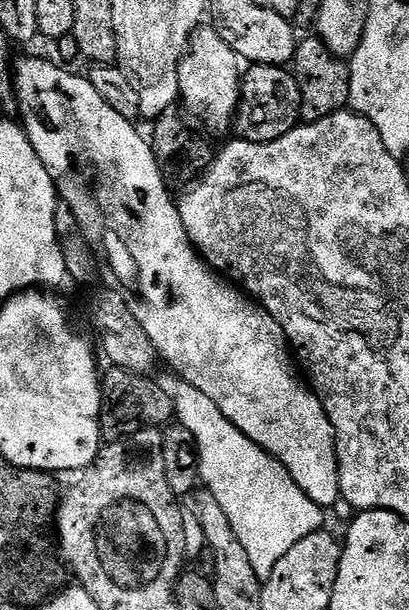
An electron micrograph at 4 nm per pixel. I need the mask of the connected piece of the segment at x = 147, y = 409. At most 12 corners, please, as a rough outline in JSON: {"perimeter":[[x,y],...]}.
{"perimeter":[[146,374],[102,375],[99,433],[118,442],[163,428],[175,406]]}

